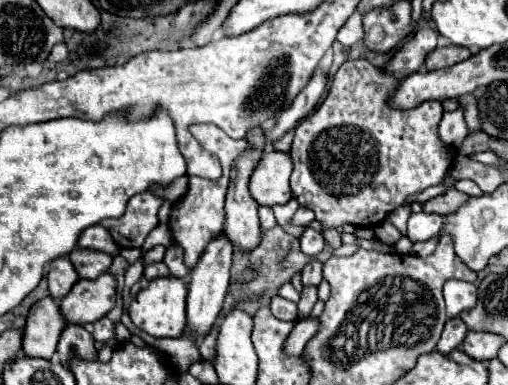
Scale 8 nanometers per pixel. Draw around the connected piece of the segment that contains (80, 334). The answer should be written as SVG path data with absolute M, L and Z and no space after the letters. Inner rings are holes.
M68 324L62 330L62 336L58 340L58 354L60 354L62 366L66 366L66 368L72 358L96 360L98 350L94 348L94 336L90 332L86 332L82 326Z

